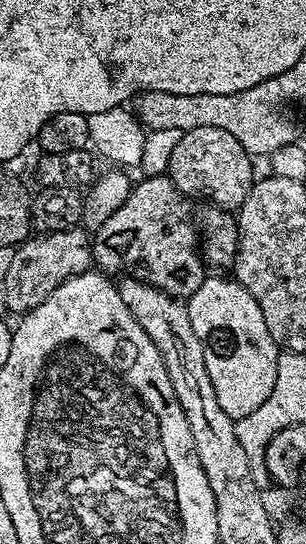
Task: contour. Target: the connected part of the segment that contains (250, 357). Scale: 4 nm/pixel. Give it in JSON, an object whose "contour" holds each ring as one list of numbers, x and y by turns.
{"contour":[[204,278,201,289,186,300,189,321,193,321,193,333,203,339,205,349,205,369,209,369,209,381,213,381,213,393,217,393,217,402,221,409,229,413,231,419,249,417,256,409,261,409,265,401,269,401,269,393,273,393,273,385,277,385,277,361,281,354,279,344,273,341,269,333,269,325,265,325,265,317,261,317,261,305,253,301,249,289,245,289,234,278]]}

